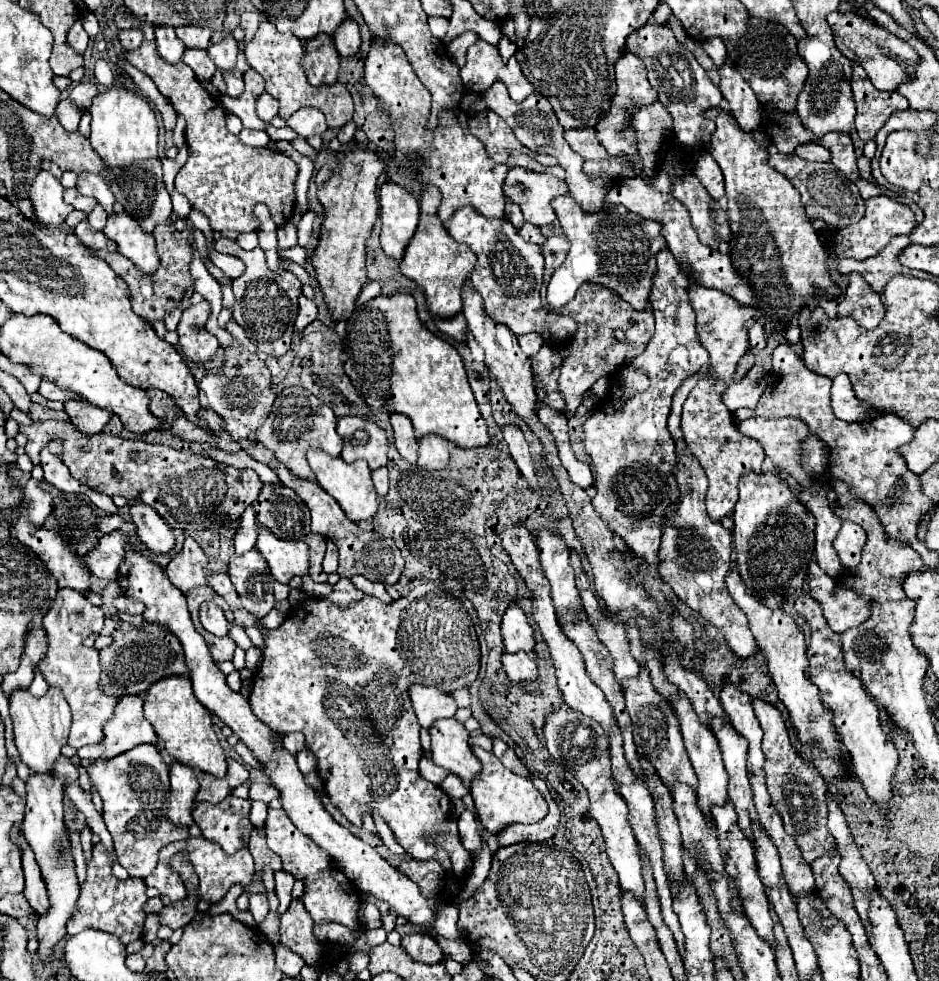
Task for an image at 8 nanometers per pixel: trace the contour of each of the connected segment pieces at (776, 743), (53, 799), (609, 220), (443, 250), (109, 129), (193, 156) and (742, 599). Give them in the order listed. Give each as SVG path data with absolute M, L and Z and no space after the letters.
M754 699L752 707L764 731L764 739L762 739L762 751L766 755L764 771L766 771L766 783L768 783L768 793L772 797L772 805L782 815L786 831L796 837L796 843L802 849L804 859L812 863L814 859L818 859L820 855L824 855L828 849L834 847L834 837L826 829L828 805L826 805L824 779L812 767L812 763L804 761L800 753L794 749L782 713L772 703L766 703L762 699Z
M34 771L30 773L26 781L28 801L26 801L22 831L42 869L42 877L46 881L48 897L50 897L50 911L48 915L38 919L38 933L36 933L38 943L40 943L38 955L46 963L52 961L56 943L66 935L66 921L76 911L76 901L80 895L80 885L74 875L74 859L72 859L70 849L66 849L68 843L64 841L66 829L64 829L64 813L62 813L62 795L64 795L64 785L56 777L56 773L54 775L34 775Z
M562 195L552 201L552 207L558 215L562 231L570 239L570 251L560 269L552 275L548 285L548 305L558 309L570 302L583 283L598 283L616 291L632 307L642 309L644 301L650 297L652 273L656 267L656 253L666 247L664 237L660 235L660 223L642 219L622 205L602 207L598 213L588 213L578 207L572 195Z
M426 187L426 191L420 197L420 221L416 233L412 235L412 241L406 245L404 259L400 261L400 271L422 287L432 315L454 317L456 313L462 311L460 293L464 281L468 279L468 273L474 271L476 255L464 243L458 243L448 235L446 227L436 215L438 205L440 205L440 191L436 187Z
M110 87L92 99L90 143L110 167L128 167L136 161L158 157L158 125L148 101L124 87Z
M126 7L116 11L114 23L118 29L142 29L142 47L128 51L126 59L132 67L146 73L174 109L186 117L186 143L190 147L190 157L176 175L176 189L188 197L194 209L202 211L210 219L214 231L220 231L232 241L236 241L236 237L244 231L260 229L260 221L254 217L254 207L258 203L264 203L272 217L278 215L274 221L276 227L284 227L294 213L294 181L298 165L290 157L270 151L268 147L246 147L236 135L232 135L226 129L226 113L222 111L220 101L208 95L194 77L194 71L186 63L170 65L158 55L154 27L138 23Z
M734 561L730 563L730 571L726 575L726 585L728 585L728 591L734 599L734 603L738 607L742 607L742 611L746 613L750 629L754 633L754 639L756 639L760 651L768 659L770 677L776 683L780 701L786 705L786 709L790 713L790 719L798 731L798 739L806 741L806 743L818 741L826 753L836 753L844 759L840 737L832 725L832 715L822 705L818 687L814 687L806 679L806 643L804 643L804 635L802 635L802 629L798 627L798 623L784 609L770 611L770 609L762 607L762 603L758 603L758 599L754 599L754 595L750 595L750 589L746 587L746 583L742 583L742 577L738 575L738 567Z

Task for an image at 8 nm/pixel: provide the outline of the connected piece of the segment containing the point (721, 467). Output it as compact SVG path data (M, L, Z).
M704 377L698 381L698 385L690 391L690 397L684 403L682 409L682 431L688 447L700 461L700 465L706 469L708 475L708 493L706 493L706 509L712 521L720 521L722 517L730 515L734 511L734 505L738 501L738 479L752 469L754 473L760 473L762 461L764 461L764 449L758 441L744 437L734 423L734 415L730 409L722 403L722 393L726 391L730 383L722 383L718 379Z

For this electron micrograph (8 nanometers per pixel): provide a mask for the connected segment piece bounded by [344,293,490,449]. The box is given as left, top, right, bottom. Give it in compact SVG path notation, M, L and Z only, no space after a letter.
M410 293L380 295L364 305L358 305L352 317L346 321L344 351L348 355L348 361L344 365L346 375L350 377L356 391L364 395L364 401L368 407L374 407L374 409L386 407L388 411L404 413L406 417L410 417L414 425L414 433L418 437L426 433L436 433L464 449L488 445L490 441L488 425L480 415L480 409L476 405L476 399L470 389L466 369L458 351L444 339L430 333L424 325L420 325L420 319L416 313L416 301Z

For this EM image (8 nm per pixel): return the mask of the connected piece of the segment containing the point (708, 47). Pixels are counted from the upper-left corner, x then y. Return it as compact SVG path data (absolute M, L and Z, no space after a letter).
M718 37L706 39L706 41L702 43L702 47L704 47L704 51L712 57L712 61L714 61L718 67L724 63L724 59L726 59L726 47L724 47L722 39L718 39Z

